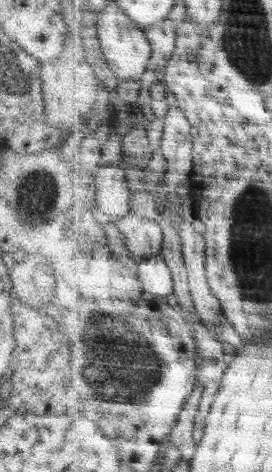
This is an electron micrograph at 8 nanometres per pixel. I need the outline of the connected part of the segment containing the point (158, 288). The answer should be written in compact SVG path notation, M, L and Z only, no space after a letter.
M163 253L157 257L145 259L137 267L146 290L163 297L175 294L174 275Z

